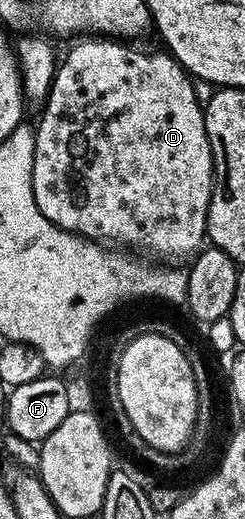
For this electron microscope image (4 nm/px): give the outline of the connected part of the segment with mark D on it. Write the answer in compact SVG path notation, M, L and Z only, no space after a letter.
M90 36L75 42L78 43L67 52L66 59L63 62L61 59L60 65L55 69L54 82L44 99L46 111L34 130L32 188L40 212L44 212L47 220L61 230L70 230L83 238L107 240L106 238L118 238L121 234L127 234L136 245L147 246L150 250L158 250L162 245L166 245L174 254L193 255L206 238L206 213L210 203L210 189L214 187L214 161L208 144L206 116L203 103L198 103L198 94L193 86L195 83L169 53L163 52L155 58L149 58L138 50L129 50L126 44L110 36Z

